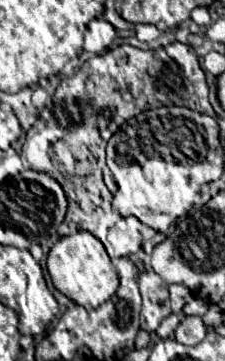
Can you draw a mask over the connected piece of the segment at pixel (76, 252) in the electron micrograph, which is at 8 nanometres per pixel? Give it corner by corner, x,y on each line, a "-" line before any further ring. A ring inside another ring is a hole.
77,231
73,235
61,237
47,255
47,271
55,289
65,297
83,306
86,310
96,309
103,305
119,287
117,271
103,247
103,243
93,237
89,231

